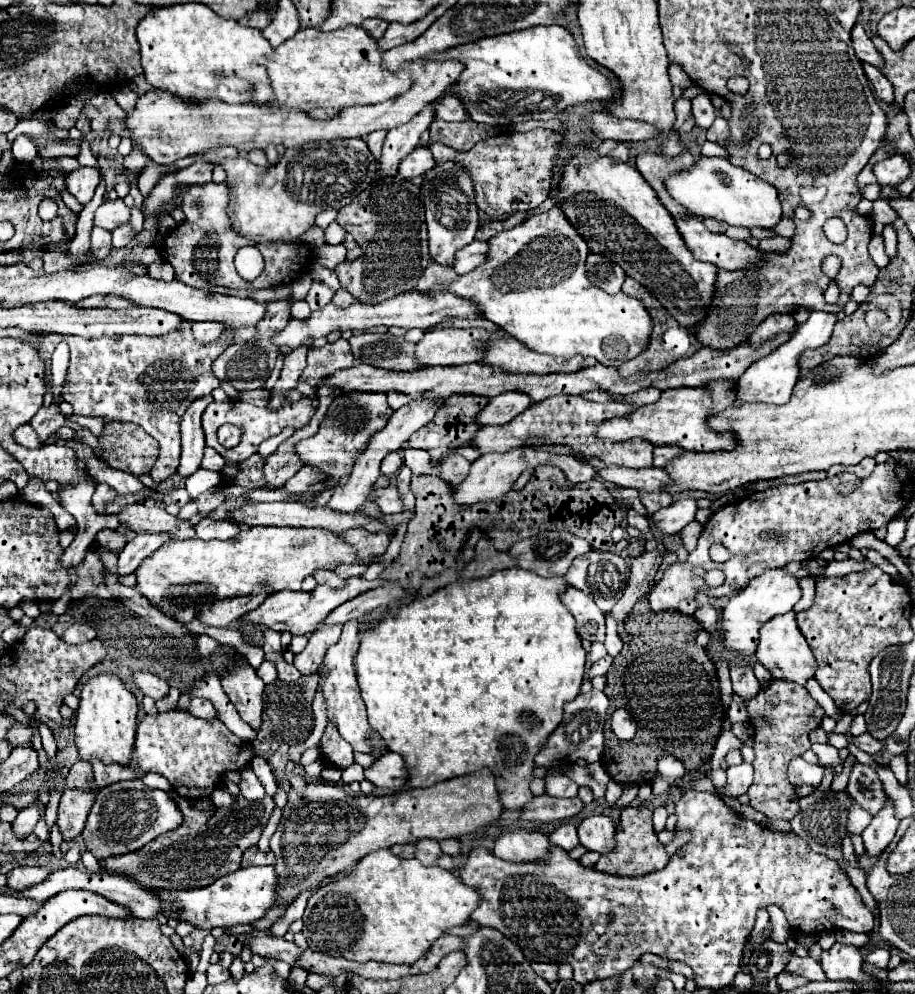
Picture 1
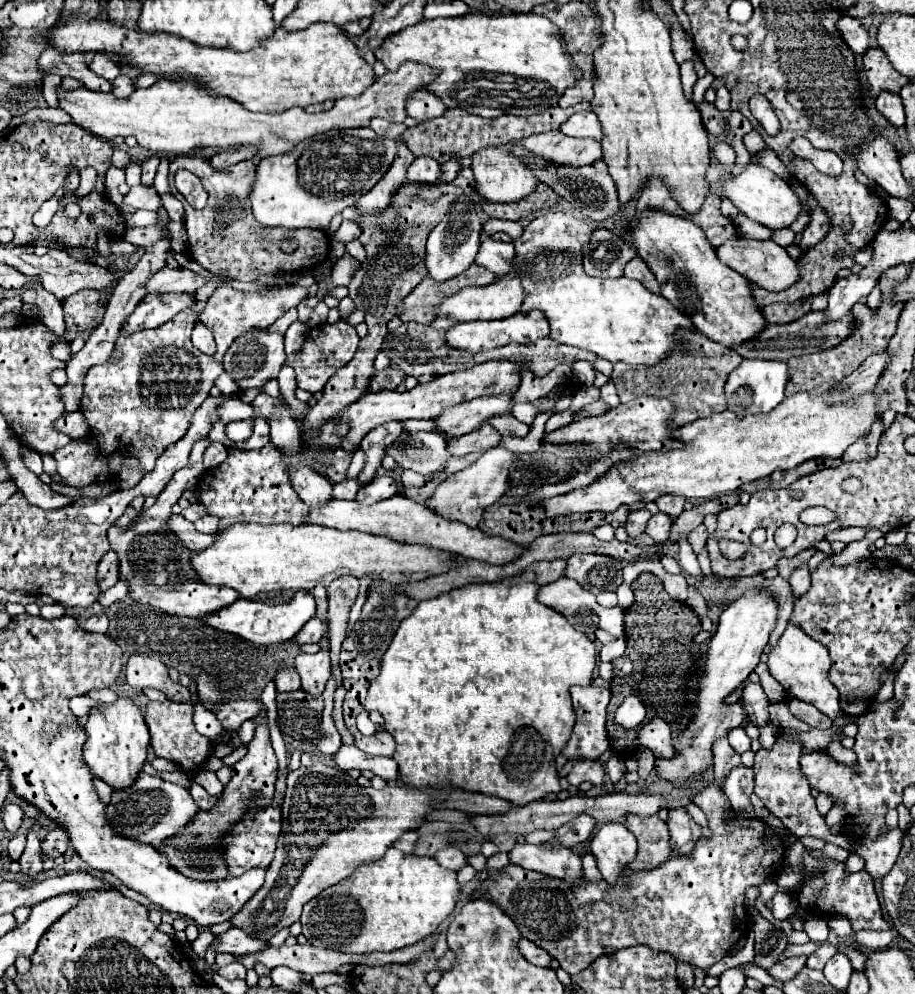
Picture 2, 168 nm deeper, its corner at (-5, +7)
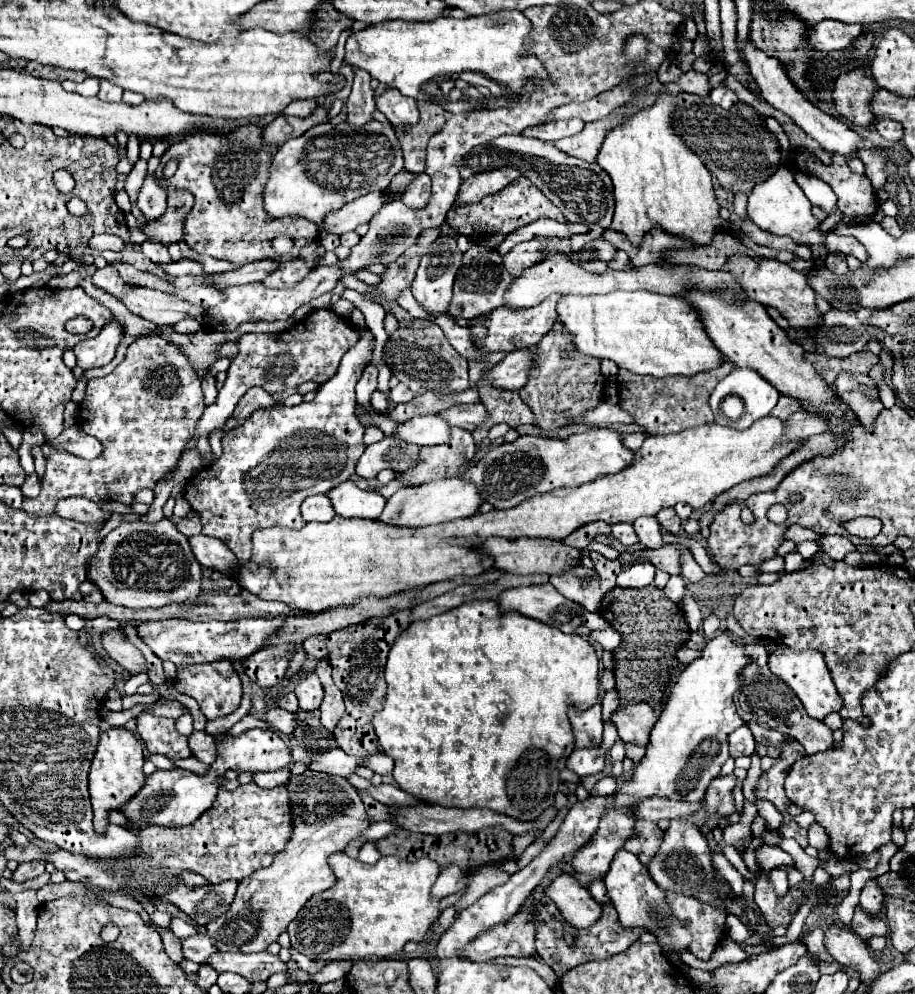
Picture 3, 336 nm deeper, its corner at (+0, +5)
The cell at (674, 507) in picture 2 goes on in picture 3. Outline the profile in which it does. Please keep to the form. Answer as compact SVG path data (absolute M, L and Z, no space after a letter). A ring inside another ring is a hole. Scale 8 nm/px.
M662 509L658 515L656 515L656 521L670 533L678 533L680 531L680 517L676 515L674 509Z

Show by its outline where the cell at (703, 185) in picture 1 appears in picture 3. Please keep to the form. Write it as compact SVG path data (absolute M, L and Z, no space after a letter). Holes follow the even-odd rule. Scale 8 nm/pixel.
M780 167L768 181L756 185L748 195L748 217L764 231L774 235L786 235L796 245L806 245L812 251L814 261L824 261L828 255L826 233L820 231L820 221L812 215L812 203L806 199L802 189L794 181L794 171L790 167Z

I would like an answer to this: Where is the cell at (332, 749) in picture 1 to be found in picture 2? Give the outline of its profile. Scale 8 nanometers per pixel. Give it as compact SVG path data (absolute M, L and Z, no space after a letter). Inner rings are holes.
M353 575L337 577L327 587L327 599L329 599L329 619L331 619L331 631L329 631L329 645L331 645L331 671L337 679L337 685L341 685L341 673L339 673L339 649L345 639L345 625L349 609L357 597L359 579Z

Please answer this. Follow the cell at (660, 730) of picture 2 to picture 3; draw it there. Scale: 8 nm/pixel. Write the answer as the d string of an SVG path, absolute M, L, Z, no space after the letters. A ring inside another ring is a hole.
M634 703L612 713L612 723L624 743L648 745L650 729L656 723L656 713L648 703Z

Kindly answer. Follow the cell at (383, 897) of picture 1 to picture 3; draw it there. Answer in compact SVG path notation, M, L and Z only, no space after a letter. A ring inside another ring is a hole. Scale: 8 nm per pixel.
M336 853L328 857L328 865L336 875L334 887L308 899L296 919L288 925L288 935L296 951L312 961L388 959L400 953L408 941L422 941L428 935L430 925L438 917L438 903L430 897L430 889L438 877L438 865L432 859L408 863L400 857L380 857L374 865L366 865L346 853Z

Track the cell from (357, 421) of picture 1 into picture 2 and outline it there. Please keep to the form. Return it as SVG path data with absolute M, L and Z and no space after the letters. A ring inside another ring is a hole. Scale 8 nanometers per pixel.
M487 361L481 365L475 365L473 369L465 371L455 371L449 375L437 377L437 381L429 381L425 385L417 385L411 391L399 393L399 391L365 391L361 399L355 403L347 405L341 411L341 423L349 427L347 435L341 441L341 449L345 453L355 453L359 449L361 439L377 425L383 425L387 421L405 421L405 419L433 419L441 415L445 409L453 405L461 405L465 401L471 401L475 397L485 397L485 395L497 395L497 393L515 393L521 383L521 367L515 367L509 361Z

